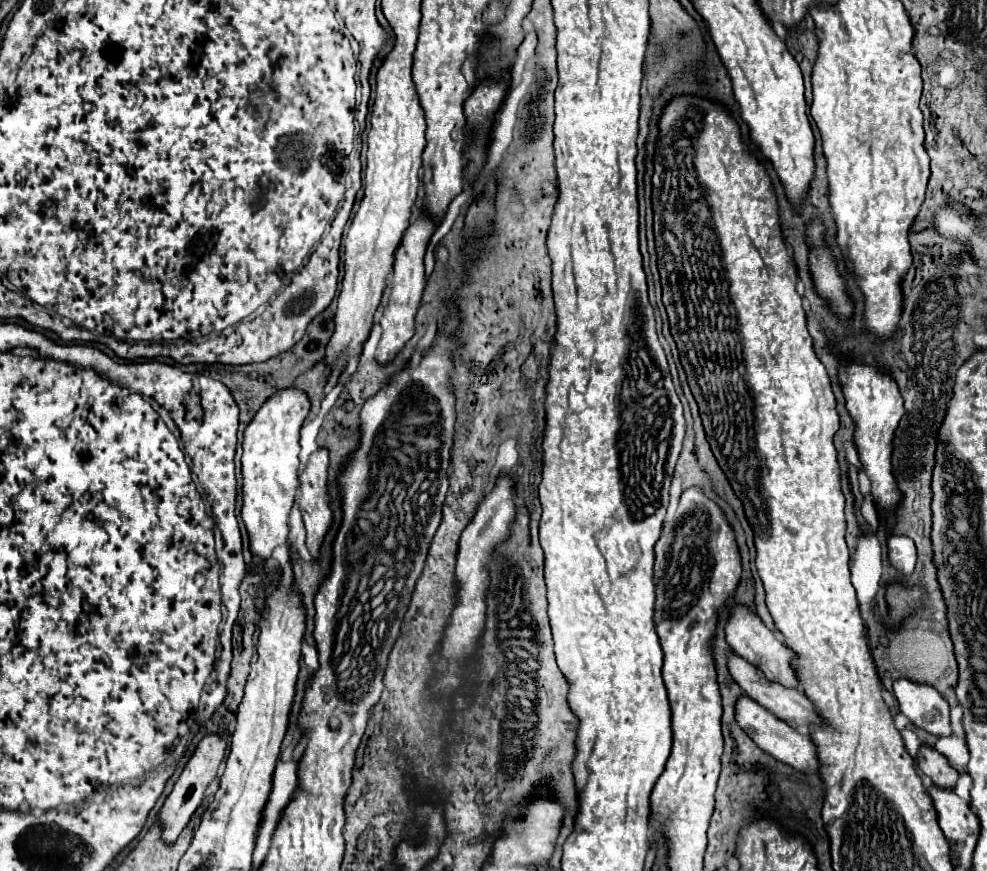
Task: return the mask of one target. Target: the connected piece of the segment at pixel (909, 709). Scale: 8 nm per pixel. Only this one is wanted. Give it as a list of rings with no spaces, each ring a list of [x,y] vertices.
[[[896,680],[894,694],[900,712],[916,726],[934,736],[950,736],[950,708],[948,702],[932,686],[916,684],[910,680]]]

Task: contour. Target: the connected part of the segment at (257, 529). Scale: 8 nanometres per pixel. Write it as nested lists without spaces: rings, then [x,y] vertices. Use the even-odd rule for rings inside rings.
[[[282,388],[268,398],[262,408],[256,412],[248,428],[244,430],[244,454],[242,454],[242,490],[244,490],[244,504],[242,504],[242,520],[250,536],[250,550],[260,558],[270,558],[272,550],[282,546],[288,536],[288,514],[294,506],[298,494],[298,470],[300,470],[300,428],[310,412],[310,398],[304,390],[296,388]]]

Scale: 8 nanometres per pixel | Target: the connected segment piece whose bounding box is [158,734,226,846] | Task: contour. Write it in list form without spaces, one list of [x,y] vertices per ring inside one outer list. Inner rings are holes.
[[[208,734],[202,738],[202,742],[198,744],[196,752],[192,754],[192,758],[188,760],[188,764],[184,766],[180,778],[176,780],[174,784],[174,790],[168,794],[160,814],[158,814],[158,820],[160,820],[160,828],[162,828],[162,836],[160,840],[168,846],[172,846],[176,842],[176,838],[180,836],[180,832],[188,826],[192,814],[196,812],[196,808],[202,804],[202,798],[204,798],[204,792],[208,788],[208,784],[216,778],[218,774],[218,766],[224,758],[224,748],[226,748],[226,736],[216,736],[216,734]]]

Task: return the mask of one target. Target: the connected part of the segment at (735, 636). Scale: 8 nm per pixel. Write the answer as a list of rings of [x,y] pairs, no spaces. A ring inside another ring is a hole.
[[[736,608],[732,618],[728,620],[726,624],[726,642],[730,644],[730,648],[742,656],[744,660],[748,660],[752,666],[756,666],[758,670],[762,670],[766,674],[766,678],[770,682],[778,682],[782,686],[788,686],[788,688],[796,688],[796,690],[802,690],[802,684],[800,684],[800,678],[798,678],[798,672],[796,668],[792,666],[796,654],[784,646],[782,640],[778,640],[774,636],[774,632],[770,632],[764,622],[754,614],[750,612],[748,608]]]

